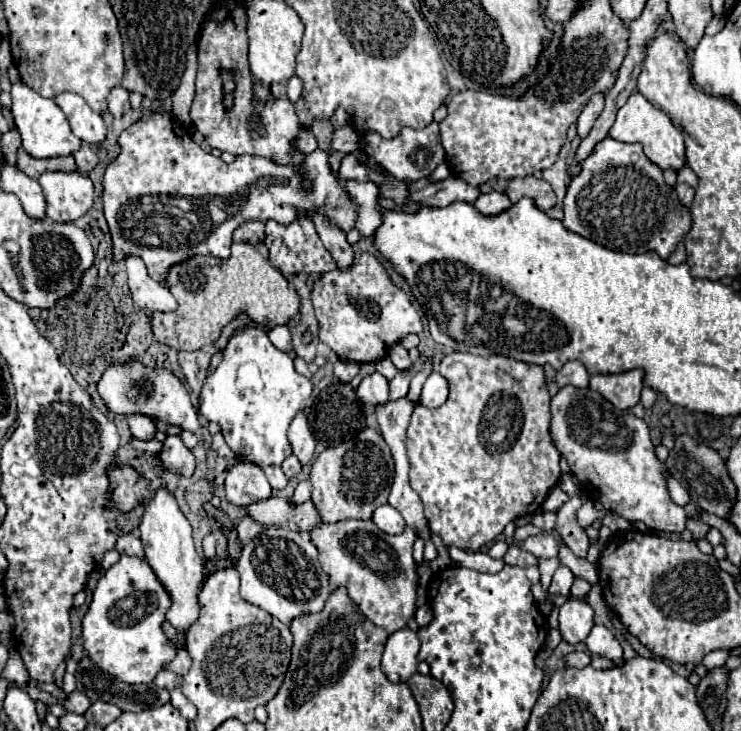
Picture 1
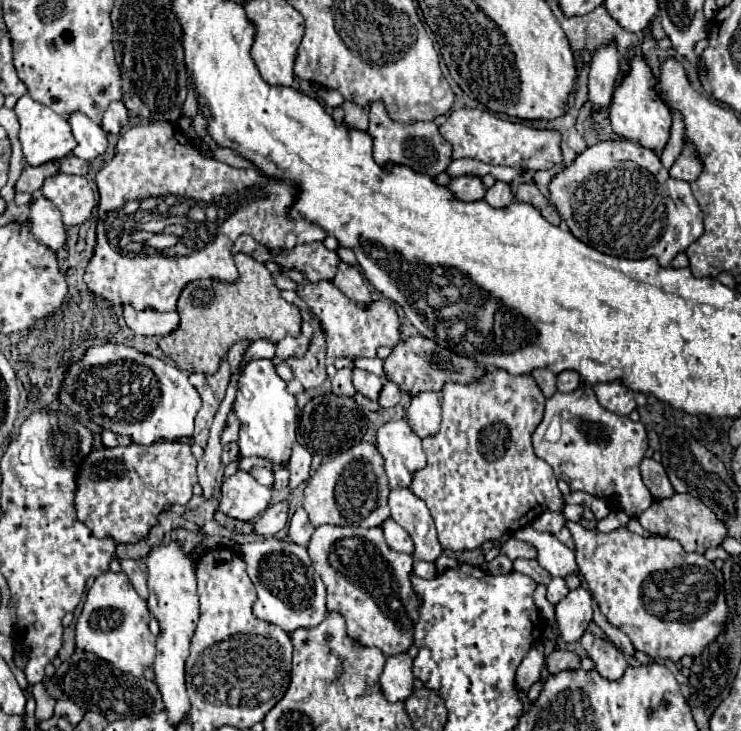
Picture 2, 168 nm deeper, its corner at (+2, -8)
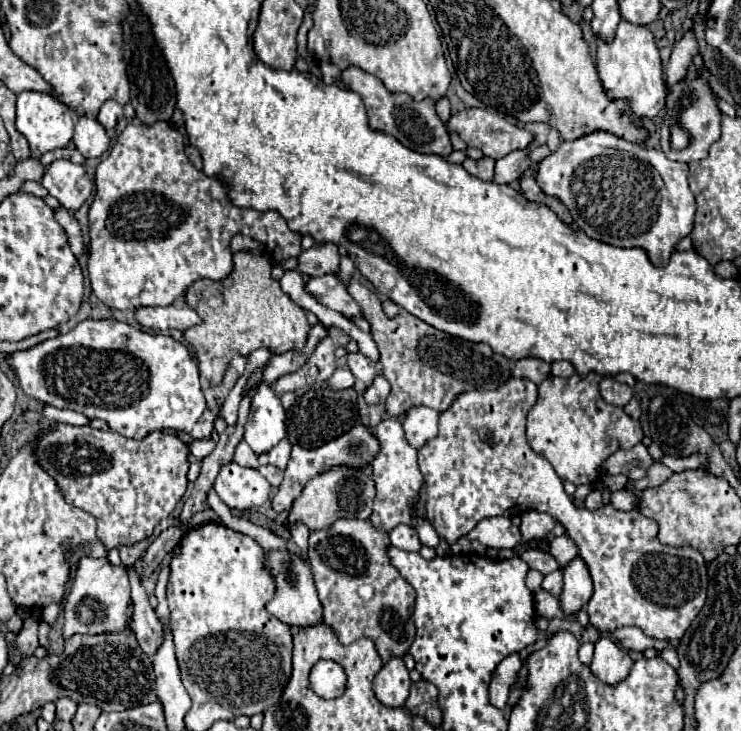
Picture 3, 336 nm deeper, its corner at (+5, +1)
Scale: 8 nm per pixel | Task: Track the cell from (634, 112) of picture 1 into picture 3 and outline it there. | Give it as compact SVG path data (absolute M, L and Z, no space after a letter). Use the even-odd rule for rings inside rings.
M620 20L616 34L610 42L596 36L598 46L598 76L610 98L628 98L632 102L632 114L638 118L654 118L664 108L666 84L662 78L660 52L654 40L654 32L646 26L636 26Z

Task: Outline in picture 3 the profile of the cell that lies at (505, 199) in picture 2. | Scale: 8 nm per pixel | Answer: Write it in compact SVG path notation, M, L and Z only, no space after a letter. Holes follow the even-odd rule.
M514 150L514 152L510 152L508 156L504 156L504 158L500 158L496 162L494 182L498 182L498 184L512 184L512 182L516 182L524 174L524 170L528 166L530 166L528 152Z

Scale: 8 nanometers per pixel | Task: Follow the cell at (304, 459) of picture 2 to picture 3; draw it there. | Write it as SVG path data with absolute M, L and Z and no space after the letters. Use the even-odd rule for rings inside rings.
M352 426L346 434L342 434L340 438L334 438L332 442L326 442L320 448L306 450L302 446L294 446L288 468L284 472L284 482L272 500L272 508L276 512L288 510L292 506L292 502L298 498L298 494L302 492L302 488L306 486L306 482L310 482L310 478L322 474L322 470L328 470L330 466L350 466L356 470L366 470L372 464L372 460L376 458L378 450L380 450L378 440L374 438L374 432L368 426Z

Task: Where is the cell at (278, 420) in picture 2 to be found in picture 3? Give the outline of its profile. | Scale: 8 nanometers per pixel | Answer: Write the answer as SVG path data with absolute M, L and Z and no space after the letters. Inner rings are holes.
M260 384L252 398L244 440L260 456L270 452L286 436L286 412L272 384Z

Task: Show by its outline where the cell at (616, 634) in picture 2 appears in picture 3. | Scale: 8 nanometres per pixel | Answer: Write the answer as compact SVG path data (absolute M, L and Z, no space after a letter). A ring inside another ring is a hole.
M626 626L626 628L618 628L610 634L622 648L626 650L638 650L638 652L644 652L646 648L656 648L656 650L662 650L662 648L671 648L676 650L676 647L672 646L664 640L656 640L656 638L650 638L646 636L640 628L634 628L634 626Z

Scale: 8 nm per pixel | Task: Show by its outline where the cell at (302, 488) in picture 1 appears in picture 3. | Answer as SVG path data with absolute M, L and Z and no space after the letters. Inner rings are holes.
M296 524L296 526L290 526L290 528L292 528L292 540L294 540L300 548L306 548L306 546L308 546L310 530L308 530L304 524Z

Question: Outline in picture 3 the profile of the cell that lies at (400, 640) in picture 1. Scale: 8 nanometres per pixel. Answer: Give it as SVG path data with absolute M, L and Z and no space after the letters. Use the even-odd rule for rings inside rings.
M392 658L382 666L382 670L374 678L374 694L388 708L400 708L406 704L408 690L412 680L402 658Z

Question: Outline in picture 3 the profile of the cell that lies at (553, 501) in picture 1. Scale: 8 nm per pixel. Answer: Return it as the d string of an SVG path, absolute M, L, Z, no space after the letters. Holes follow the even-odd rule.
M528 510L526 514L522 514L522 524L520 524L522 542L546 538L546 536L552 534L552 528L554 528L554 520L546 512Z

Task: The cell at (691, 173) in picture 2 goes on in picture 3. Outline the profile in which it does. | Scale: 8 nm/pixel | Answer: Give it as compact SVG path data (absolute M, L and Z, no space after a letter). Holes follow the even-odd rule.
M696 56L694 60L694 66L696 66L696 78L694 80L688 80L688 78L682 78L678 80L674 86L668 88L668 98L666 98L666 114L664 114L664 126L662 126L662 152L666 154L666 158L670 160L678 160L678 162L694 162L694 160L702 160L706 158L708 154L708 148L720 138L720 118L722 118L722 112L718 108L718 98L714 96L708 80L702 76L702 58ZM672 124L680 124L684 130L688 130L688 134L692 136L692 142L690 146L682 148L682 150L676 150L672 148L670 144L670 126Z

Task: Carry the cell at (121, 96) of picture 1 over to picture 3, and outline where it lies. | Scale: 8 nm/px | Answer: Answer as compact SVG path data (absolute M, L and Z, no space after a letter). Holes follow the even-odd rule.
M106 100L100 108L100 114L98 114L98 122L106 128L106 130L112 130L118 120L122 118L122 106L114 100Z

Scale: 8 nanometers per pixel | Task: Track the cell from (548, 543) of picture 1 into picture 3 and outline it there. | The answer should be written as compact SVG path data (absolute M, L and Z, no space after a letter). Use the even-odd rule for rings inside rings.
M494 516L494 518L484 518L478 522L474 530L468 534L470 540L478 540L488 548L514 548L516 544L522 542L518 526L514 526L508 518L504 516Z

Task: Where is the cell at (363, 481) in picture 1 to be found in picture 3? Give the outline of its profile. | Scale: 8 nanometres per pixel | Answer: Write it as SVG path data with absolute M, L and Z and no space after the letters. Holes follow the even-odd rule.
M346 466L330 468L306 484L300 498L292 504L288 524L302 522L310 530L328 530L338 518L368 518L372 512L374 494L374 480L362 470L352 470Z

